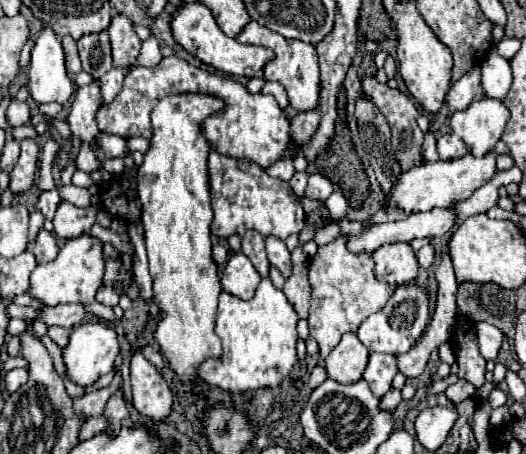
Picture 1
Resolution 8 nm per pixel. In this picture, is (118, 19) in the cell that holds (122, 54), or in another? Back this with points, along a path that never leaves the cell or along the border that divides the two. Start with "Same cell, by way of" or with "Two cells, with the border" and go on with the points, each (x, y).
Same cell, by way of (126, 33)

